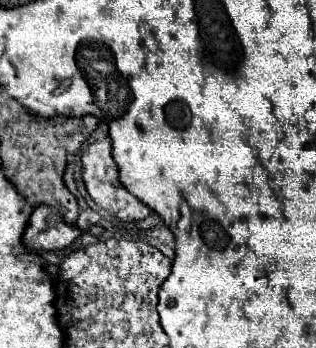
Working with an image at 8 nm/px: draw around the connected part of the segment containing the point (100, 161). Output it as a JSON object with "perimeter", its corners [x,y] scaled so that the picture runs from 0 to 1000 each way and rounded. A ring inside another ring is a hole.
{"perimeter":[[[316,399],[304,411],[285,411],[272,422],[272,434],[259,440],[259,520],[272,532],[272,549],[291,566],[291,578],[316,601],[342,606],[354,624],[367,624],[380,635],[411,635],[411,641],[449,635],[449,629],[462,629],[475,618],[475,601],[456,583],[443,583],[430,566],[418,566],[386,537],[386,526],[373,520],[373,474],[361,468],[348,428],[354,428],[348,399]]]}

